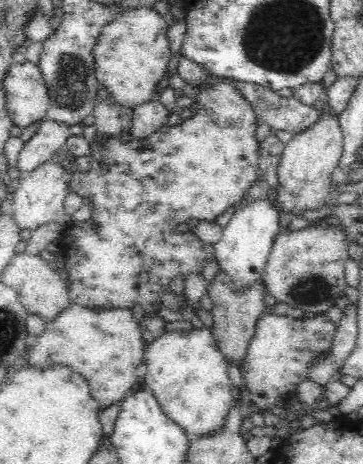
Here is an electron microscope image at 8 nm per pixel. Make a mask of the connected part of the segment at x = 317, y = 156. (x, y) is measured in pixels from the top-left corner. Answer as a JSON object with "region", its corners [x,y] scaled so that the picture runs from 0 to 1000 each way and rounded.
{"region":[[[882,241],[879,259],[857,272],[837,278],[835,284],[815,287],[813,293],[782,313],[771,347],[763,360],[763,401],[749,409],[749,425],[774,470],[774,481],[785,489],[813,466],[835,468],[837,457],[868,457],[890,448],[912,418],[912,379],[942,338],[948,321],[942,280],[937,278],[931,256],[917,256],[901,246]]]}

